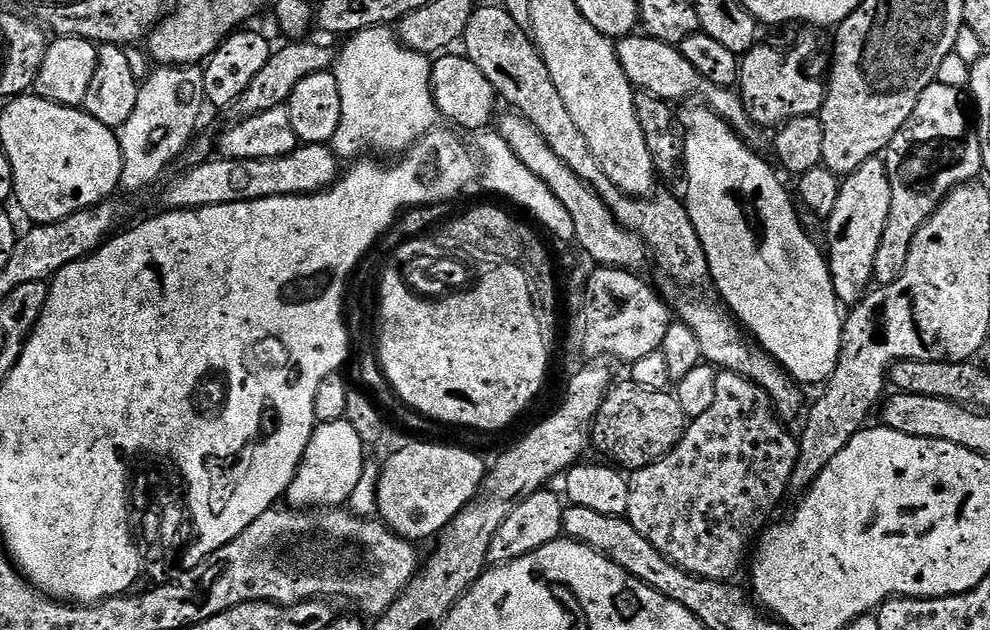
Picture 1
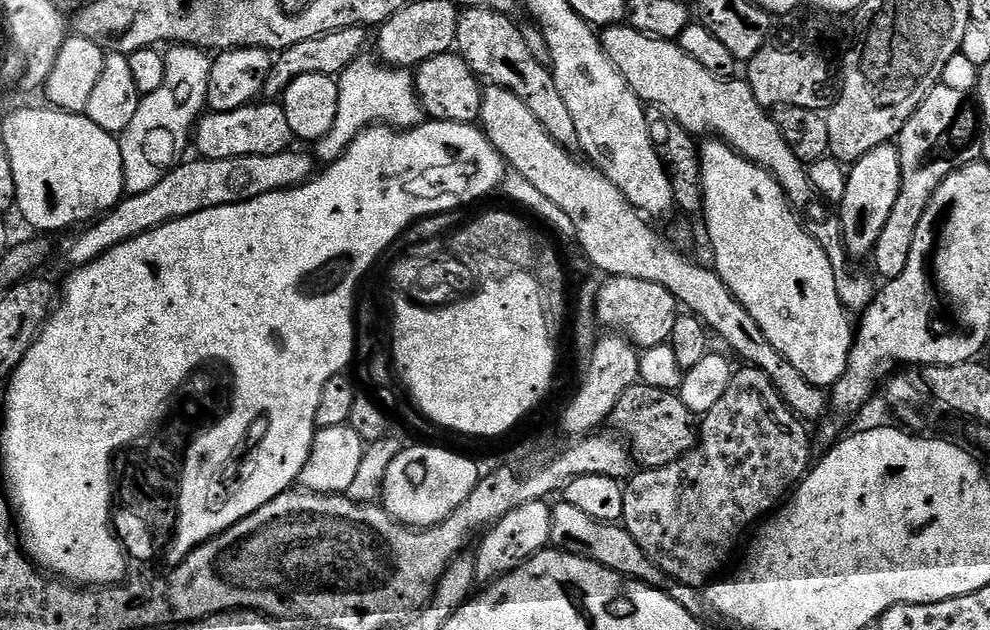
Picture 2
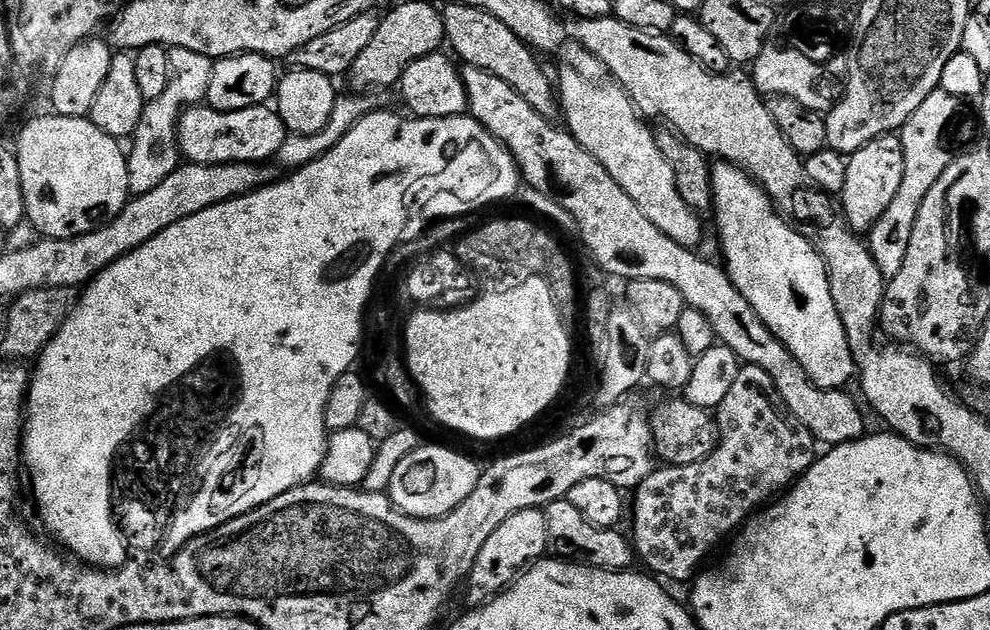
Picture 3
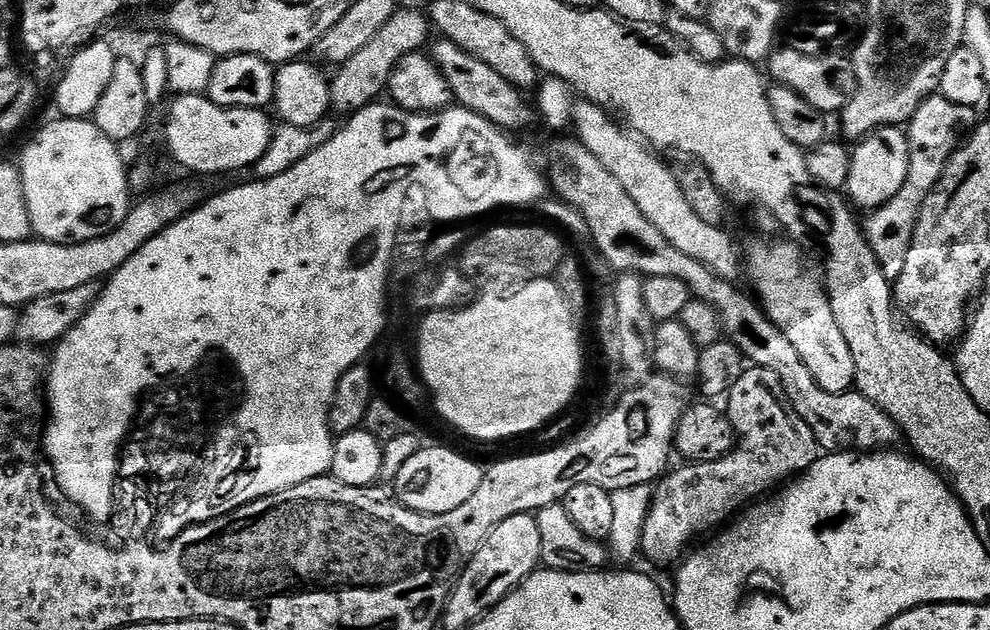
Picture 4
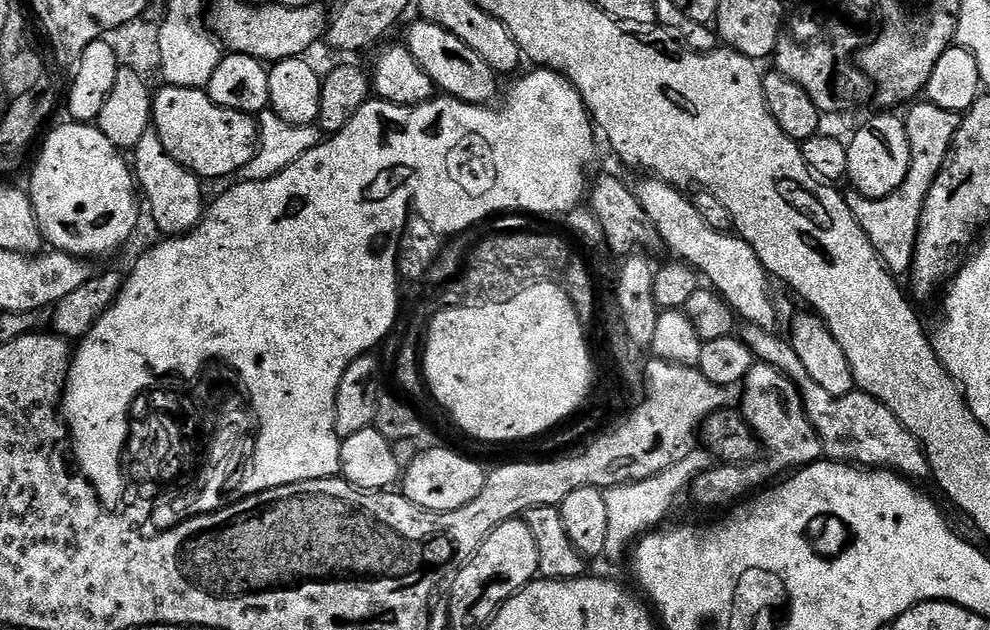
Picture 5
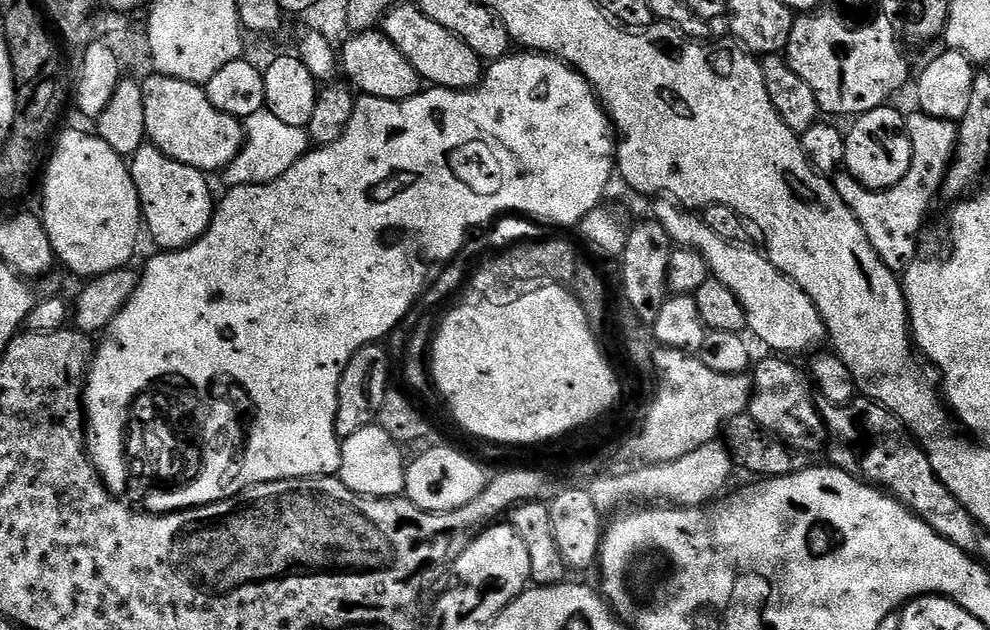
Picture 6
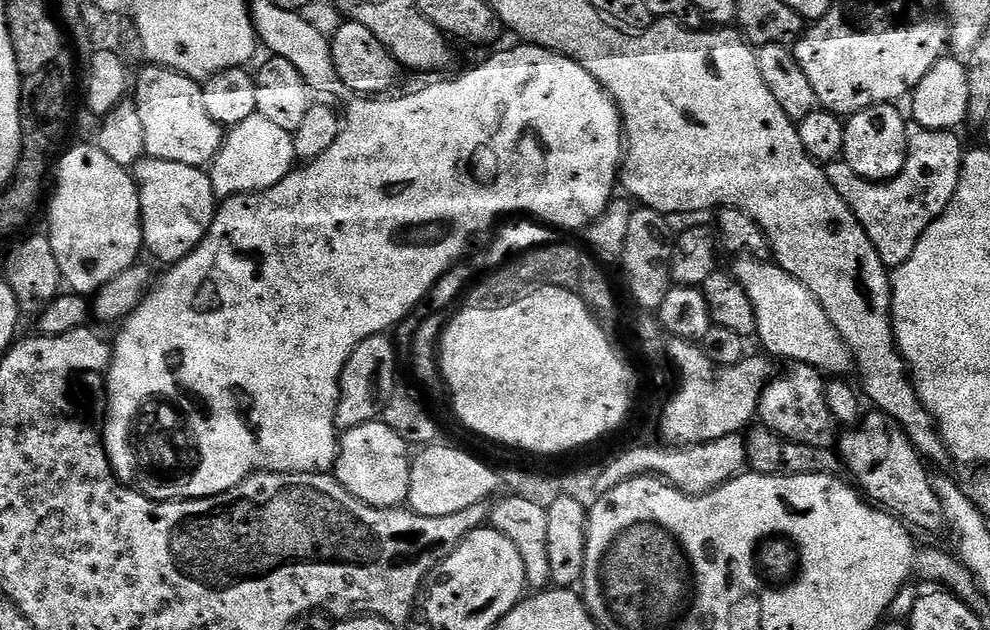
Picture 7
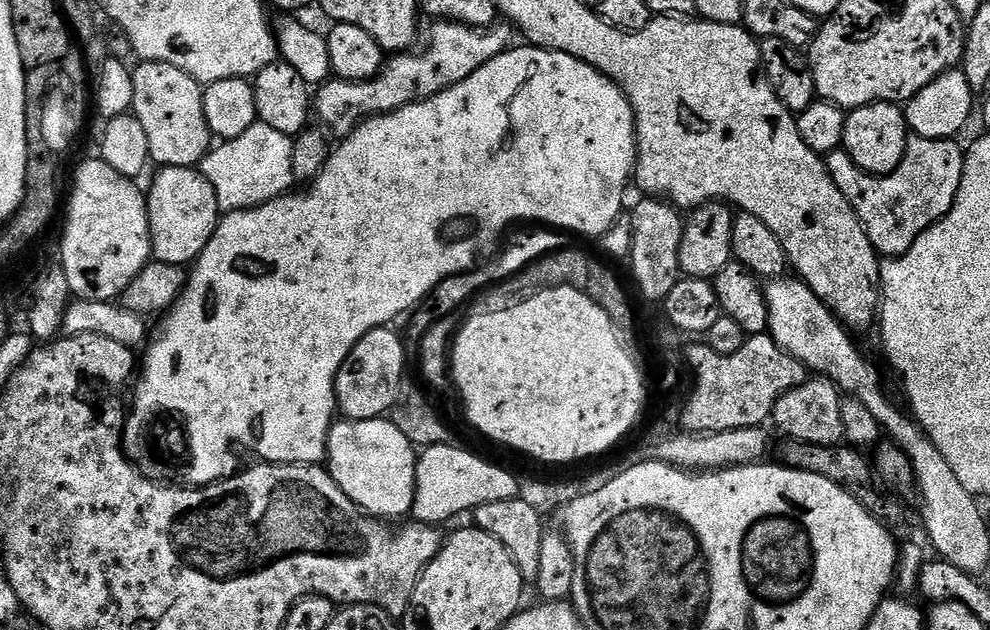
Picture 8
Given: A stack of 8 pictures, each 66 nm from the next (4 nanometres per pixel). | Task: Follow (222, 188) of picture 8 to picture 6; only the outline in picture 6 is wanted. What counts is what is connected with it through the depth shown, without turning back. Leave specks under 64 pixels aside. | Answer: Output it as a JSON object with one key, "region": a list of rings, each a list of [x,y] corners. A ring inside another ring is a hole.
{"region":[[[267,107],[258,110],[258,114],[250,114],[244,121],[244,145],[242,150],[223,169],[225,185],[237,188],[243,184],[269,184],[274,178],[286,174],[294,162],[298,162],[310,151],[308,129],[298,126],[286,126],[276,115],[270,114]]]}

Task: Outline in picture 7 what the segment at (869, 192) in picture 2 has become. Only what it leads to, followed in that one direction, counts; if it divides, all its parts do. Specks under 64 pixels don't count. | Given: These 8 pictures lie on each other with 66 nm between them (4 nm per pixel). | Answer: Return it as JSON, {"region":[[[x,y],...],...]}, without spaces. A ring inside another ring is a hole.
{"region":[[[895,103],[875,104],[847,117],[844,125],[844,155],[842,157],[858,174],[867,180],[892,180],[902,170],[908,157],[909,121]]]}

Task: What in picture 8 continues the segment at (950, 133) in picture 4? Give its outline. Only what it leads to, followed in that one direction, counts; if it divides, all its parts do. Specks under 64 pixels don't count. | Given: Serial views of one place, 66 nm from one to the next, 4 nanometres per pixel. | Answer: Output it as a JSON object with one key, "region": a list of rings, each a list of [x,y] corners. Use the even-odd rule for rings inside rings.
{"region":[[[909,135],[902,162],[885,176],[871,176],[870,173],[863,172],[843,150],[828,153],[826,163],[830,178],[834,178],[834,186],[842,190],[842,198],[846,198],[846,202],[850,202],[850,206],[856,211],[856,216],[866,230],[866,238],[870,238],[874,250],[881,257],[891,258],[906,254],[906,250],[910,250],[910,246],[918,242],[920,235],[930,226],[934,226],[934,222],[942,219],[950,206],[954,206],[954,198],[962,182],[965,154],[965,149],[959,148],[956,143],[955,139],[935,140]]]}

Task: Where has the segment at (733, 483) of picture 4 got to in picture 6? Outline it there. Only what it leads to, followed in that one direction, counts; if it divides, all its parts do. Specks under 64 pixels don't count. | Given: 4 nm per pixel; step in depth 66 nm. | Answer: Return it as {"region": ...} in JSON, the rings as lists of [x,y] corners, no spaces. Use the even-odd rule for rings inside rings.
{"region":[[[768,354],[765,360],[755,361],[751,373],[752,400],[748,403],[748,412],[767,432],[779,436],[788,447],[798,452],[815,454],[828,443],[828,427],[820,417],[818,396],[809,373],[788,360],[791,359],[780,354]]]}

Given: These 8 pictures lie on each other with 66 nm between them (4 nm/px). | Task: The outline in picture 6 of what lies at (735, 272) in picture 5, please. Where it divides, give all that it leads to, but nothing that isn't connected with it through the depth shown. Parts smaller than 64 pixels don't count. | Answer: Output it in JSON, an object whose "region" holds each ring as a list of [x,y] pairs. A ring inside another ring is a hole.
{"region":[[[671,198],[657,199],[655,204],[654,218],[660,223],[662,230],[666,230],[673,245],[691,248],[693,252],[700,252],[702,258],[706,258],[711,279],[722,282],[722,286],[726,286],[734,294],[734,298],[738,298],[738,302],[742,302],[742,310],[746,310],[747,331],[753,332],[768,347],[768,350],[776,354],[792,354],[788,352],[808,352],[811,348],[818,347],[820,343],[825,343],[828,328],[822,322],[814,302],[810,302],[808,295],[794,281],[786,278],[786,274],[782,274],[782,270],[778,270],[778,266],[770,263],[767,255],[759,247],[751,248],[748,242],[731,244],[726,242],[726,238],[718,238],[718,234],[714,234],[714,230],[710,230],[710,226],[706,226],[703,215],[677,204]]]}

